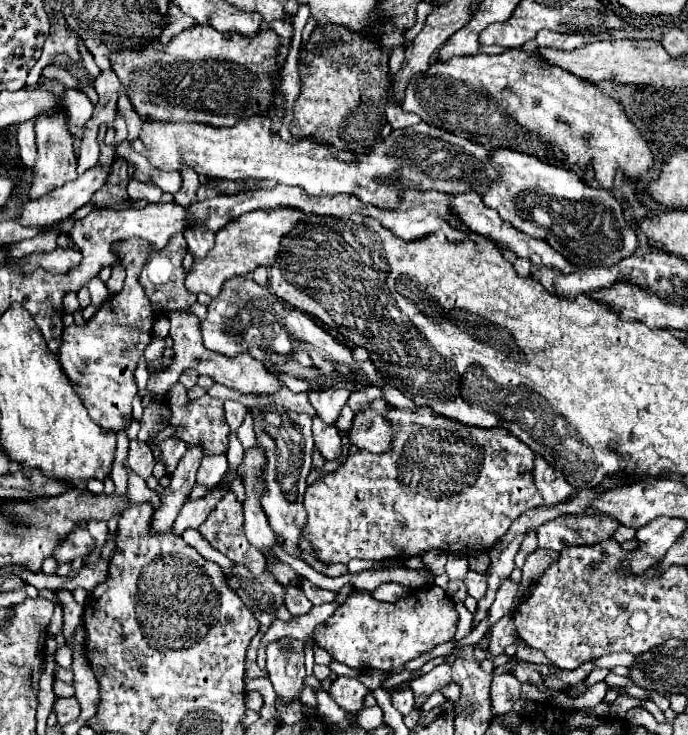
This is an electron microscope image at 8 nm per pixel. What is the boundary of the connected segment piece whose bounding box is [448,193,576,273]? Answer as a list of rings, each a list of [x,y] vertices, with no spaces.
[[[458,193],[458,195],[448,195],[450,197],[450,203],[454,207],[454,211],[458,211],[458,215],[462,217],[462,221],[478,235],[490,239],[490,241],[498,241],[500,249],[510,249],[516,253],[516,257],[522,257],[522,259],[528,259],[530,263],[534,263],[536,267],[550,267],[550,269],[556,269],[556,271],[562,271],[562,273],[570,273],[570,271],[576,271],[576,267],[572,263],[566,263],[566,259],[562,255],[558,255],[558,251],[550,249],[550,245],[538,241],[538,239],[532,239],[528,237],[526,233],[518,231],[516,227],[512,227],[510,223],[502,221],[500,215],[494,211],[494,209],[486,209],[484,203],[480,203],[480,195],[478,193]]]

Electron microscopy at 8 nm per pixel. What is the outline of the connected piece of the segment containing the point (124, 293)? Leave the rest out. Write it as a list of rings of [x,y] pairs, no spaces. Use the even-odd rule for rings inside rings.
[[[126,241],[120,247],[120,265],[126,269],[126,281],[118,295],[104,301],[98,313],[86,323],[86,327],[70,325],[64,329],[60,347],[60,367],[74,385],[74,391],[88,409],[92,421],[104,431],[120,431],[132,417],[132,399],[136,397],[134,369],[144,355],[144,347],[152,341],[152,323],[156,319],[154,309],[138,283],[142,265],[150,255],[146,241]]]

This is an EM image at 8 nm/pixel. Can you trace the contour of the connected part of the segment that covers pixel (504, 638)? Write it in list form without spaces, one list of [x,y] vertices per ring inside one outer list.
[[[506,615],[502,617],[494,627],[492,627],[492,635],[490,635],[490,651],[504,651],[510,643],[516,641],[516,631],[514,631],[514,623],[512,617]]]

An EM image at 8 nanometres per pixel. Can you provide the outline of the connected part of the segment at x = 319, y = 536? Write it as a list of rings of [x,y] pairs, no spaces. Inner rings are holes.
[[[391,405],[384,415],[393,428],[393,443],[386,453],[358,451],[330,475],[310,485],[304,495],[308,511],[302,537],[310,541],[316,559],[324,565],[350,559],[408,559],[430,549],[474,555],[490,549],[508,527],[528,509],[542,505],[534,487],[534,451],[504,429],[482,429],[458,423],[428,407],[400,409]],[[412,436],[412,447],[406,442]]]

